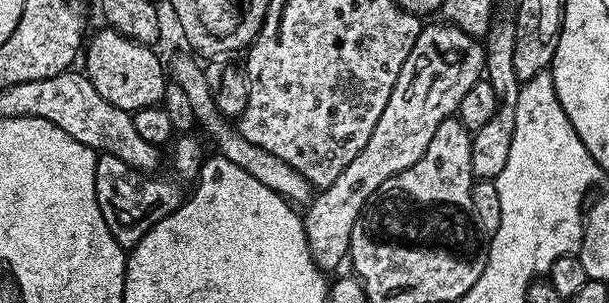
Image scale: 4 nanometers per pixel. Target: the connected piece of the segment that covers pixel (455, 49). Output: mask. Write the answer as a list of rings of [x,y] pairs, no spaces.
[[[447,21],[439,22],[432,23],[429,27],[428,24],[421,26],[418,41],[414,41],[414,49],[410,49],[410,57],[406,57],[406,65],[402,65],[402,73],[398,73],[398,81],[394,81],[390,101],[386,101],[386,109],[382,109],[382,117],[378,117],[378,125],[374,125],[370,141],[366,141],[358,157],[354,157],[354,161],[350,161],[350,165],[346,165],[346,169],[338,173],[338,181],[323,188],[312,202],[307,204],[303,212],[304,233],[310,245],[310,257],[314,257],[320,270],[325,273],[331,273],[340,262],[348,259],[350,233],[354,233],[354,221],[358,221],[374,189],[378,189],[382,181],[394,177],[394,173],[402,173],[402,169],[414,165],[414,161],[418,161],[418,157],[426,153],[426,145],[430,145],[438,125],[459,112],[462,97],[466,97],[470,85],[477,83],[484,75],[483,42],[472,35],[462,33],[462,29],[453,27]]]

